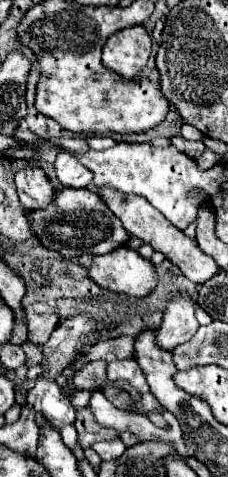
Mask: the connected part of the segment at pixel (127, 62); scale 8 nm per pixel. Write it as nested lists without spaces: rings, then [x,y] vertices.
[[[133,25],[113,33],[103,47],[103,63],[107,69],[133,79],[141,73],[151,53],[151,37],[143,25]]]

